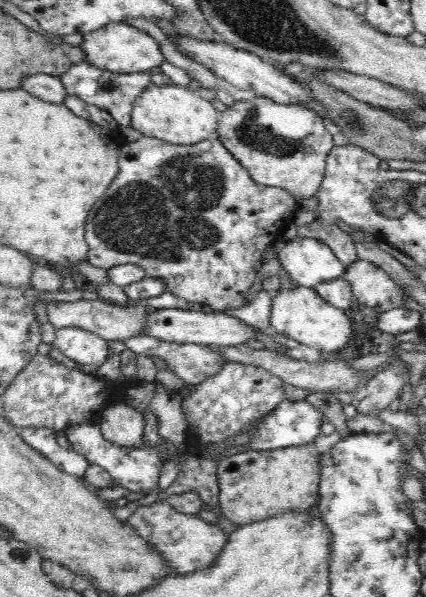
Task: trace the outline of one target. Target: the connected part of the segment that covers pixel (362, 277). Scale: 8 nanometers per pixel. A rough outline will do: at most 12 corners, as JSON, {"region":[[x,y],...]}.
{"region":[[345,268],[359,303],[379,313],[410,299],[383,268]]}

